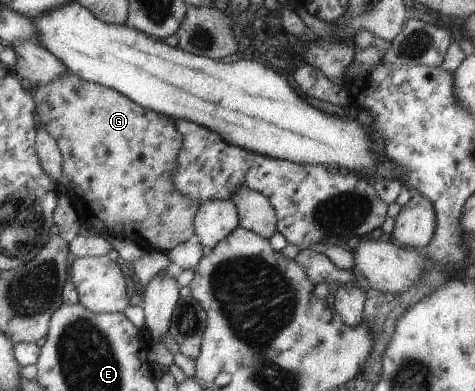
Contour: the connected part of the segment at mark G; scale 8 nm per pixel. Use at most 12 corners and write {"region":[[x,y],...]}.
{"region":[[72,72],[38,85],[82,225],[162,253],[200,203],[175,119]]}

